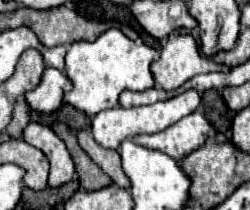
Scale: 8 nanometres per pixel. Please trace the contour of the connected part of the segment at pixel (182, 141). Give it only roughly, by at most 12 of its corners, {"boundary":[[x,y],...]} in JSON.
{"boundary":[[196,110],[162,132],[134,136],[180,162],[206,142],[210,122]]}

